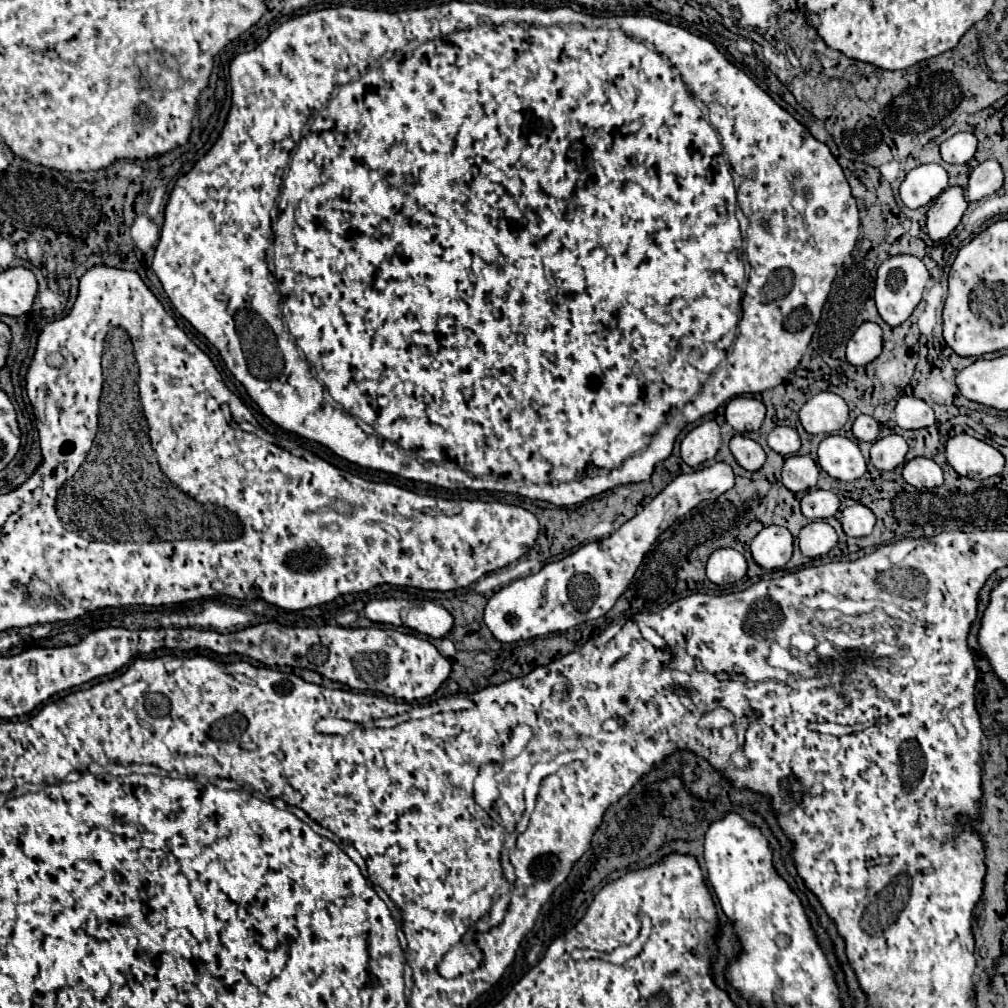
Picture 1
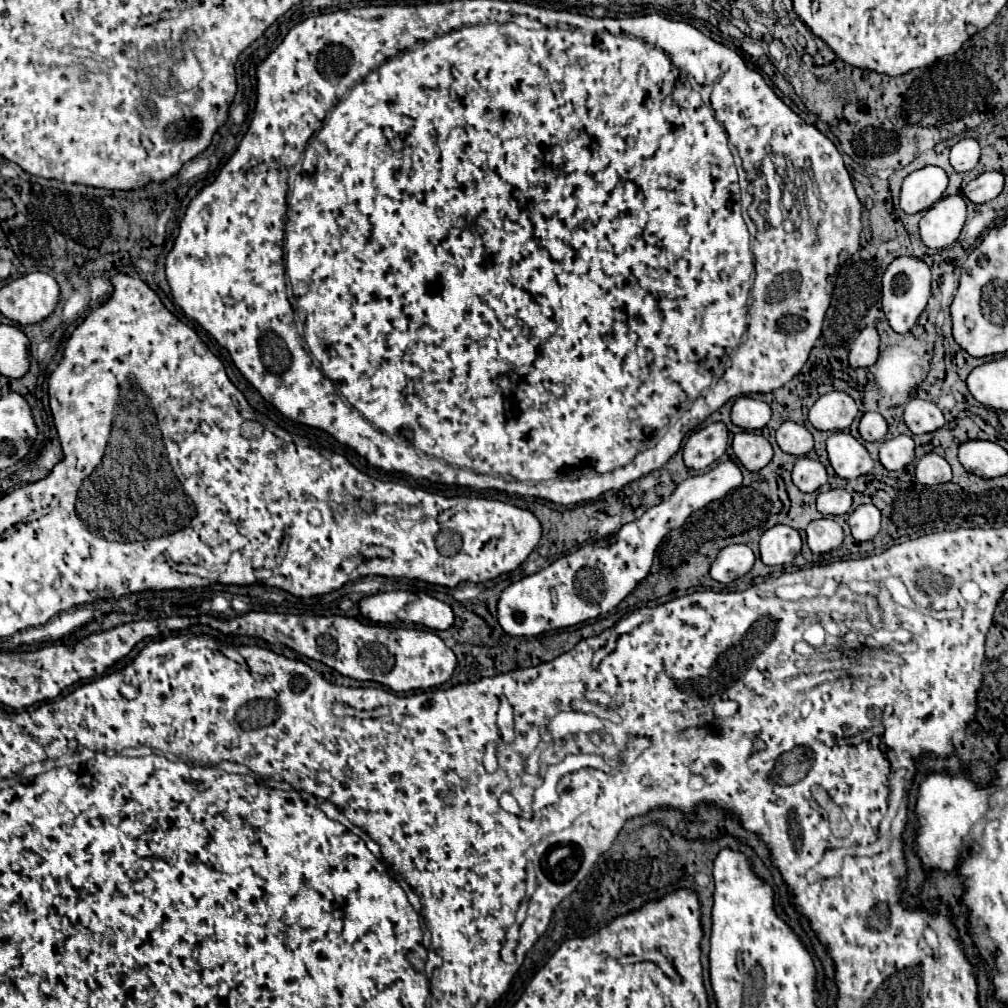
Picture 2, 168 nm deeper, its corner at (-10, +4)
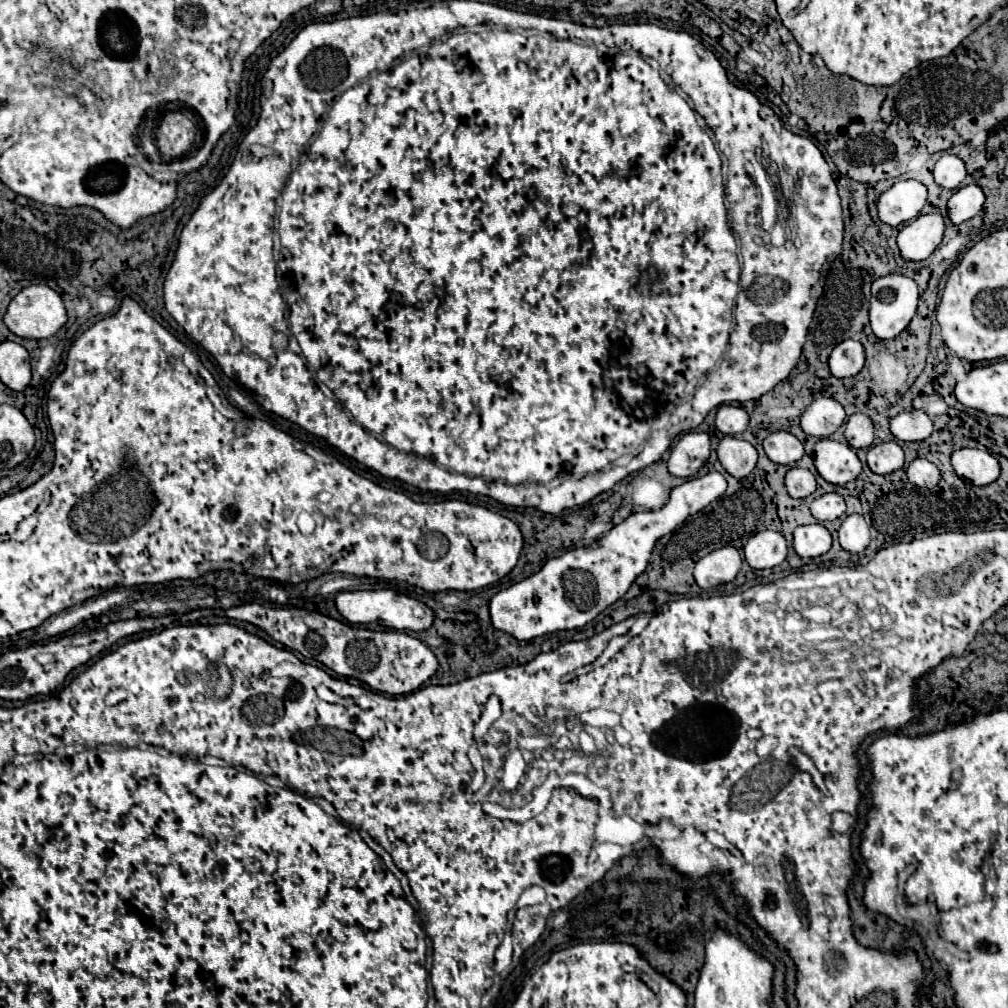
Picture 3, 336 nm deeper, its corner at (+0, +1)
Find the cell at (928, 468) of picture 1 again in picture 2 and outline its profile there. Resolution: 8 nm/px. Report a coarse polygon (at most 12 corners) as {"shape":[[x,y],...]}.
{"shape":[[927,453],[915,465],[917,481],[939,485],[951,481],[949,463]]}

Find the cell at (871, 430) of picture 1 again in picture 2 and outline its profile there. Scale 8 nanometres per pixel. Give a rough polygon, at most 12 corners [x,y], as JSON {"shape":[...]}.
{"shape":[[865,413],[859,435],[865,441],[881,441],[887,421],[881,413]]}

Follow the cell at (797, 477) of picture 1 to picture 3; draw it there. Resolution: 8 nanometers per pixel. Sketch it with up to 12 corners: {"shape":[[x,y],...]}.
{"shape":[[791,468],[785,486],[793,498],[807,498],[817,488],[805,468]]}

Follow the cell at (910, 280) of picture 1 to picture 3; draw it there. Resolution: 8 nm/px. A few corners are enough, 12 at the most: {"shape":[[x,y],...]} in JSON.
{"shape":[[905,274],[877,278],[869,320],[879,340],[899,336],[917,310]]}

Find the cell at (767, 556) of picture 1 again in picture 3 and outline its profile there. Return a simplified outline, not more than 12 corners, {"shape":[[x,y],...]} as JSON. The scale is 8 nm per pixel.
{"shape":[[763,530],[743,548],[751,568],[773,568],[787,558],[779,532]]}

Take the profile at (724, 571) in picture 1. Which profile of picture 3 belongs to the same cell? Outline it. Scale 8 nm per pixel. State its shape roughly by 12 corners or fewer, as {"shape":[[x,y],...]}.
{"shape":[[723,546],[695,564],[695,582],[731,582],[741,568],[735,548]]}

